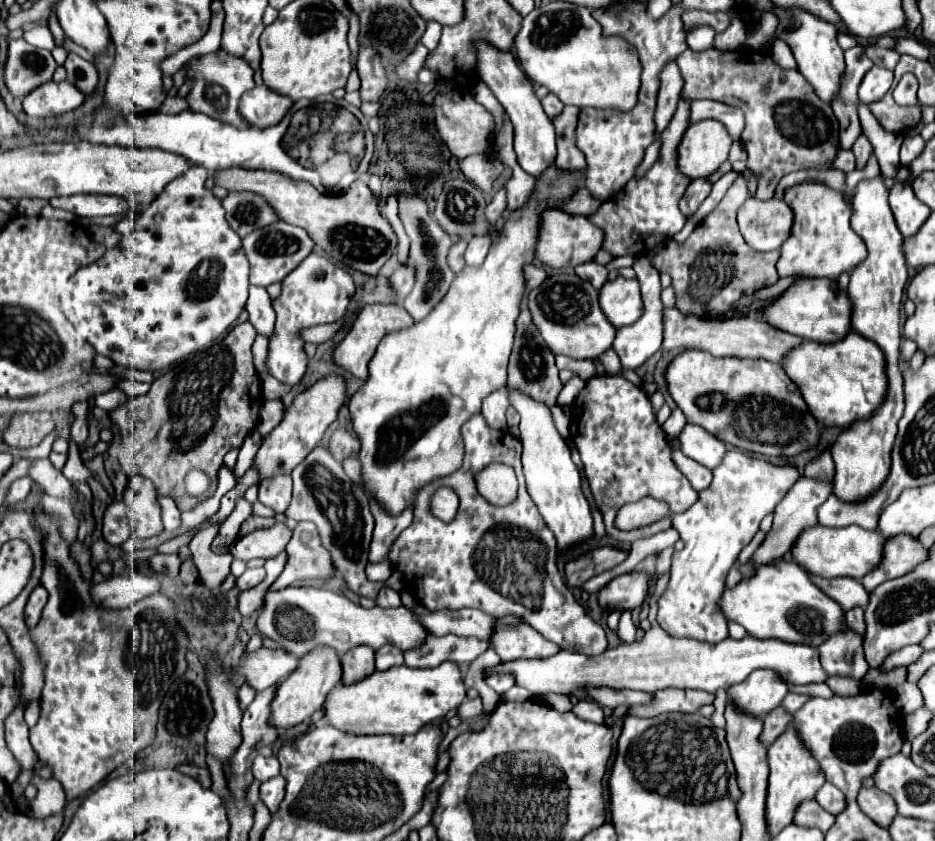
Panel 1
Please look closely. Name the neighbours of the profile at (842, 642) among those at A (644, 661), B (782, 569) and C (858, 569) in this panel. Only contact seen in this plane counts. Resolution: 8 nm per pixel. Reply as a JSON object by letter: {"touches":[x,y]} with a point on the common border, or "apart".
{"A":{"touches":[821,664]},"B":{"touches":[832,634]},"C":"apart"}

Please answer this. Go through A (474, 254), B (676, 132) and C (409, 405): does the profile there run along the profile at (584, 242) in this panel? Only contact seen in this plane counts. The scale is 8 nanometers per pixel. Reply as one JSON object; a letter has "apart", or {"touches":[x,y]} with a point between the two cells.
{"A":"apart","B":{"touches":[596,226]},"C":{"touches":[538,227]}}

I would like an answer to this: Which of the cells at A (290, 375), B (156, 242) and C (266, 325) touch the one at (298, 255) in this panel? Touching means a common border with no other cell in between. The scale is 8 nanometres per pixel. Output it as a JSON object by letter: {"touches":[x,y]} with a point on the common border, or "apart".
{"A":{"touches":[297,266]},"B":{"touches":[247,259]},"C":{"touches":[258,285]}}

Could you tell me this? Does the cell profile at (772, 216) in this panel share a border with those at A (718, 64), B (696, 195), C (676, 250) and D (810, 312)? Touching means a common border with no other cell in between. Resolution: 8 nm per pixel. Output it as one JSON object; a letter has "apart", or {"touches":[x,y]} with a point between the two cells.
{"A":{"touches":[761,198]},"B":"apart","C":{"touches":[744,237]},"D":"apart"}

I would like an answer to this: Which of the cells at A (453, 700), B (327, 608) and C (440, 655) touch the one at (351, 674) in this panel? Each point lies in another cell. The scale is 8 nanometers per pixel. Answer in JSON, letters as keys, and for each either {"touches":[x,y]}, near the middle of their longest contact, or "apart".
{"A":{"touches":[358,679]},"B":{"touches":[357,646]},"C":"apart"}

